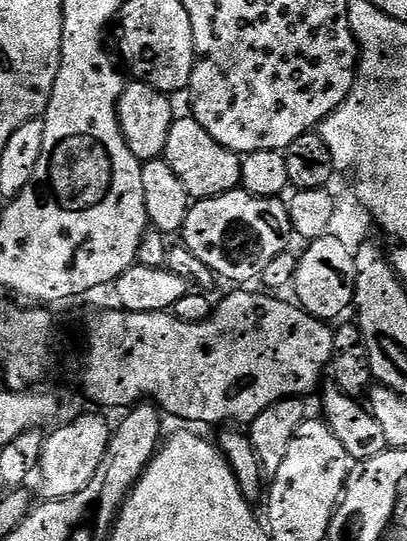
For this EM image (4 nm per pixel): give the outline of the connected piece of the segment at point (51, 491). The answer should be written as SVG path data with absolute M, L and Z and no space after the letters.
M83 415L80 419L75 419L72 423L67 423L64 427L57 428L52 435L48 434L43 440L43 452L39 458L39 466L37 468L37 475L43 478L42 498L44 500L64 499L65 497L73 497L73 493L81 493L81 489L85 489L85 485L89 485L89 481L93 481L93 477L105 457L112 430L112 424L107 424L101 416Z

